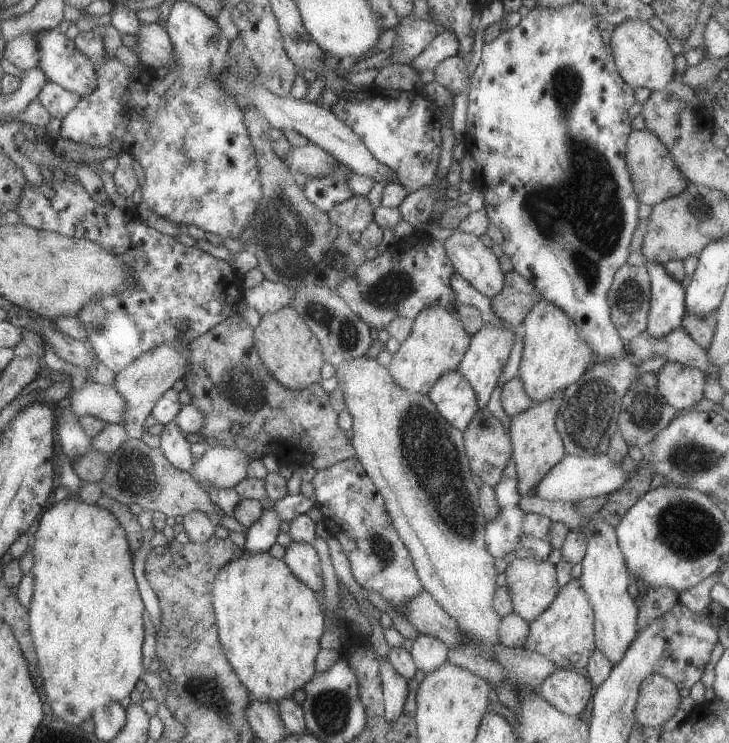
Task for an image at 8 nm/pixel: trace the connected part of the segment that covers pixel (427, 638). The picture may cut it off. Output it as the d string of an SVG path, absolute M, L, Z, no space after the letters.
M420 634L416 636L410 651L411 658L414 660L418 670L423 674L434 671L446 660L447 647L438 638L431 635Z

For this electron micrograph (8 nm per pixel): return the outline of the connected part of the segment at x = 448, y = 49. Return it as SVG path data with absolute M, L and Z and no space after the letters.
M451 31L439 33L429 46L416 56L411 64L415 68L434 70L434 68L443 60L458 54L458 40Z

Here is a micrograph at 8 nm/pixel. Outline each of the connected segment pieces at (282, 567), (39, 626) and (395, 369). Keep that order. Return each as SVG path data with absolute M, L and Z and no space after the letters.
M243 549L243 554L241 556L224 564L215 575L215 580L212 584L212 609L214 617L216 618L218 639L223 648L223 652L225 652L225 658L229 660L229 664L237 675L237 678L248 690L253 699L278 702L280 698L292 696L292 692L297 690L297 688L302 688L302 686L313 676L313 673L316 672L314 658L321 649L319 647L319 637L326 631L326 628L324 627L325 614L317 595L317 593L314 593L298 578L293 576L293 573L289 570L289 567L285 562L283 562L283 559L271 557L267 551L252 553Z
M77 496L48 503L31 533L34 541L29 632L35 644L42 686L53 714L67 724L79 726L105 703L128 696L140 680L145 609L131 569L132 552L113 513L97 504L86 504Z
M429 304L412 319L409 336L400 342L398 350L386 367L399 387L426 395L444 372L458 368L469 343L470 334L463 328L455 308Z

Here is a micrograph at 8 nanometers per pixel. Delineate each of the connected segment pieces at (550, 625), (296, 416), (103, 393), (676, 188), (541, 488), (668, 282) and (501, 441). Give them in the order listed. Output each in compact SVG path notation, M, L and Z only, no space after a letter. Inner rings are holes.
M571 579L555 595L553 602L532 621L523 648L537 651L555 667L582 672L594 648L594 612L579 579Z
M237 313L228 316L201 336L190 339L187 348L188 372L183 378L185 390L191 397L189 404L197 407L204 416L204 424L198 434L203 436L207 447L234 448L244 452L250 460L273 454L283 458L283 465L307 464L316 470L326 469L356 456L350 440L347 440L345 433L339 428L338 414L329 403L329 393L323 390L319 382L300 391L281 386L263 366L255 350L252 326ZM231 424L237 424L239 432L231 434Z
M89 382L79 389L71 388L68 397L69 410L78 417L94 416L114 426L124 419L125 399L115 387Z
M647 128L633 129L626 140L625 160L639 202L654 205L679 194L687 181L681 176L679 169L673 164L668 150L662 142Z
M565 454L537 481L533 496L548 501L574 503L589 497L606 495L612 490L619 489L627 480L628 478L621 471L621 463L610 461L606 454L586 457Z
M659 263L645 264L650 278L650 307L646 330L653 339L660 339L681 327L686 311L684 288Z
M478 408L467 428L462 431L468 465L481 482L490 487L494 487L501 480L503 469L511 459L512 444L508 432L509 428L506 429L486 408Z

